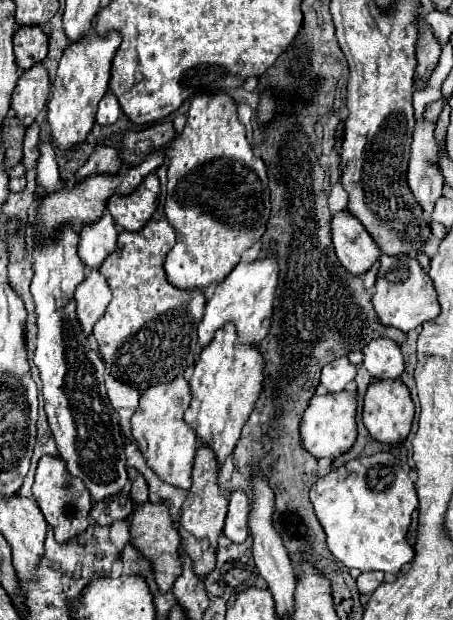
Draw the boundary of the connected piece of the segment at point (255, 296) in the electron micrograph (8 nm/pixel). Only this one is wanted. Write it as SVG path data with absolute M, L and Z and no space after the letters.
M267 256L251 262L241 262L217 288L207 302L205 316L199 324L199 344L211 342L213 334L227 322L235 322L239 342L259 344L269 334L269 322L273 314L273 298L277 290L277 258Z

